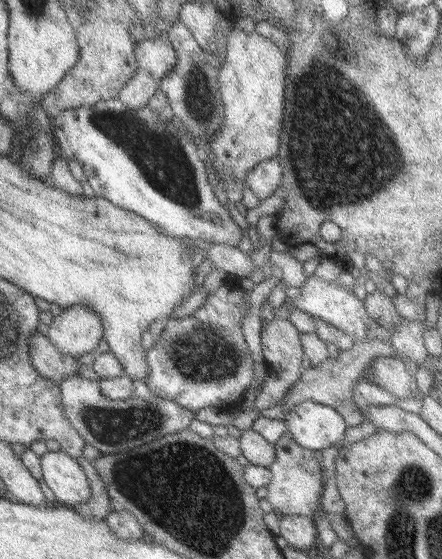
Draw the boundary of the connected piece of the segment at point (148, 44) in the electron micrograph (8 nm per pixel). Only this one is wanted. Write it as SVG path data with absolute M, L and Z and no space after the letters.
M163 29L159 31L159 36L137 42L133 55L137 70L145 70L156 82L167 76L176 62L174 49Z

